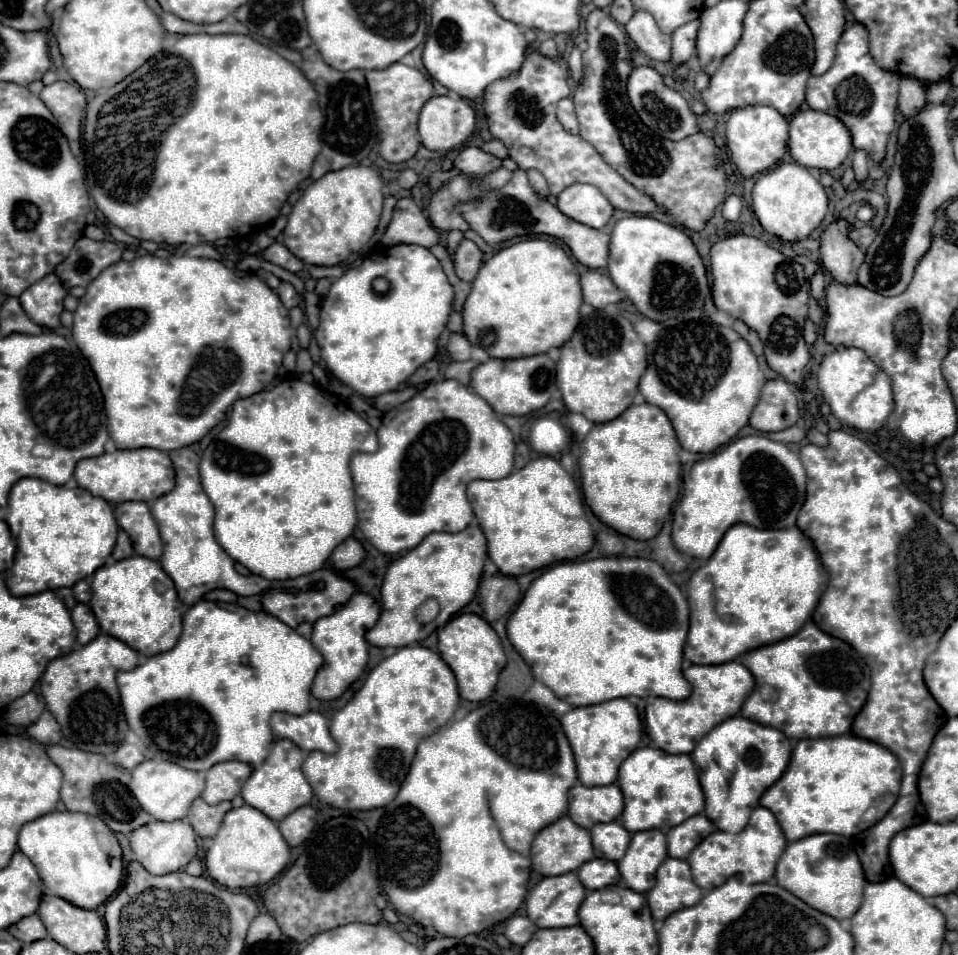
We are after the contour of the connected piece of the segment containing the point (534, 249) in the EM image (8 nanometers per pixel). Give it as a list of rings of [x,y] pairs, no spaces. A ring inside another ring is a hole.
[[[525,240],[487,260],[463,306],[463,334],[491,358],[513,360],[561,348],[579,324],[579,274],[565,250],[549,240]]]

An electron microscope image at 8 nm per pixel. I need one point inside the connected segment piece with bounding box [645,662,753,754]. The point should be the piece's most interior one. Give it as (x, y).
(719, 691)

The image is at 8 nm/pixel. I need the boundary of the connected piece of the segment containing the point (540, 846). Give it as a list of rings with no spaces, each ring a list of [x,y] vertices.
[[[567,814],[561,816],[557,822],[545,826],[535,836],[531,846],[532,869],[543,876],[557,876],[557,874],[575,872],[583,862],[589,862],[593,858],[595,858],[595,854],[593,854],[589,830],[577,826]]]

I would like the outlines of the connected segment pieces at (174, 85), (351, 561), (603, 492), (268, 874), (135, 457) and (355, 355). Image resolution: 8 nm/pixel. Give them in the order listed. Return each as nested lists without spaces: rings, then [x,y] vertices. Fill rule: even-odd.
[[[166,32],[165,36],[163,36],[163,42],[161,42],[161,52],[163,56],[155,56],[155,58],[151,58],[149,62],[147,62],[147,70],[145,70],[145,74],[149,76],[147,80],[137,80],[135,82],[135,92],[137,94],[147,94],[141,102],[129,102],[129,106],[127,106],[127,102],[111,102],[111,88],[109,90],[103,90],[101,94],[97,94],[93,100],[89,100],[89,104],[87,104],[87,116],[85,116],[85,128],[83,128],[83,148],[85,148],[85,160],[87,160],[87,186],[89,186],[89,192],[91,192],[91,196],[93,196],[93,200],[95,200],[95,204],[97,204],[97,208],[105,214],[105,218],[113,224],[113,226],[119,226],[121,230],[125,230],[129,236],[133,236],[133,238],[139,238],[139,240],[151,240],[151,242],[167,242],[167,244],[191,244],[191,246],[195,246],[195,244],[199,244],[199,242],[215,242],[215,240],[219,240],[221,238],[239,238],[239,228],[243,230],[246,228],[246,231],[252,232],[253,228],[263,228],[265,224],[269,224],[271,220],[275,220],[277,216],[279,216],[279,212],[281,212],[281,208],[283,208],[283,204],[287,202],[287,198],[289,198],[289,194],[293,192],[293,190],[297,190],[297,184],[301,184],[301,180],[305,180],[309,174],[311,174],[311,166],[313,166],[313,160],[315,160],[315,156],[319,154],[319,150],[321,150],[321,142],[319,142],[319,134],[321,134],[321,124],[323,124],[323,112],[321,112],[321,108],[319,108],[319,102],[317,102],[317,92],[315,92],[315,88],[313,88],[313,84],[305,78],[305,74],[295,66],[295,64],[291,64],[289,60],[285,60],[285,58],[281,58],[275,50],[271,50],[269,46],[265,46],[265,44],[261,44],[261,42],[257,42],[257,40],[253,40],[251,36],[245,34],[215,34],[215,36],[211,36],[211,34],[198,33],[198,34],[179,34],[179,32]],[[167,55],[175,55],[177,56],[177,60],[173,62],[173,60],[165,60]],[[185,236],[191,236],[191,240],[183,240]]]
[[[351,536],[345,542],[341,542],[341,546],[337,546],[337,550],[333,550],[329,562],[337,570],[347,570],[347,568],[359,566],[365,560],[365,556],[367,556],[367,552],[365,552],[363,544]]]
[[[649,404],[629,406],[625,414],[619,418],[595,424],[593,430],[587,434],[587,438],[581,444],[581,456],[579,458],[579,470],[581,470],[581,486],[583,486],[583,498],[587,506],[593,510],[593,514],[617,530],[623,536],[635,538],[635,540],[651,540],[659,534],[665,516],[671,512],[679,488],[681,488],[681,462],[679,462],[679,442],[675,436],[675,430],[667,418],[667,414]]]
[[[241,806],[229,810],[225,814],[221,830],[213,838],[211,848],[205,856],[207,872],[219,884],[235,890],[235,888],[251,888],[271,882],[289,862],[289,846],[281,838],[277,824],[261,814],[253,806]]]
[[[137,448],[137,450],[115,450],[111,454],[103,454],[97,458],[85,458],[77,462],[75,480],[81,488],[89,490],[93,496],[105,498],[107,502],[127,502],[127,500],[157,500],[167,494],[175,486],[175,472],[167,452],[153,448]]]
[[[401,244],[391,246],[385,252],[371,254],[359,268],[349,270],[337,278],[321,304],[321,324],[315,332],[329,372],[343,384],[351,386],[365,398],[397,390],[419,366],[431,360],[437,352],[437,338],[443,332],[453,304],[453,288],[441,270],[437,258],[423,246]],[[377,280],[387,282],[387,290],[375,288]]]

